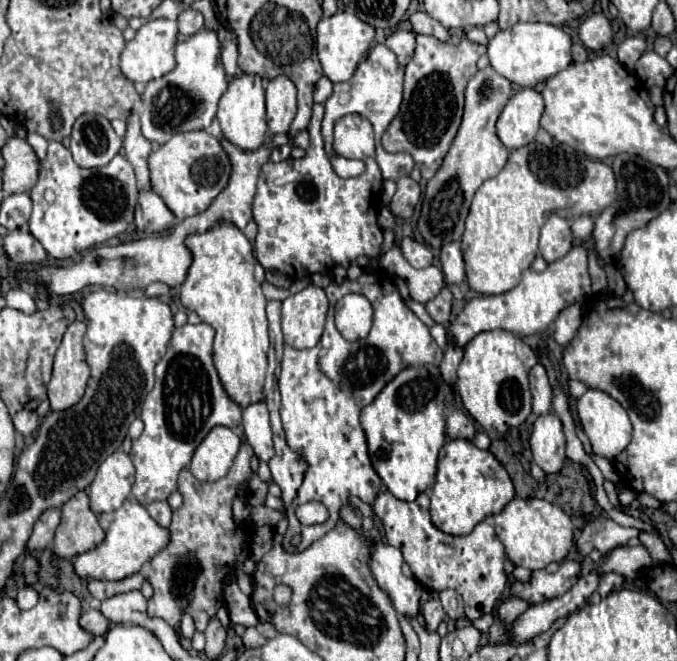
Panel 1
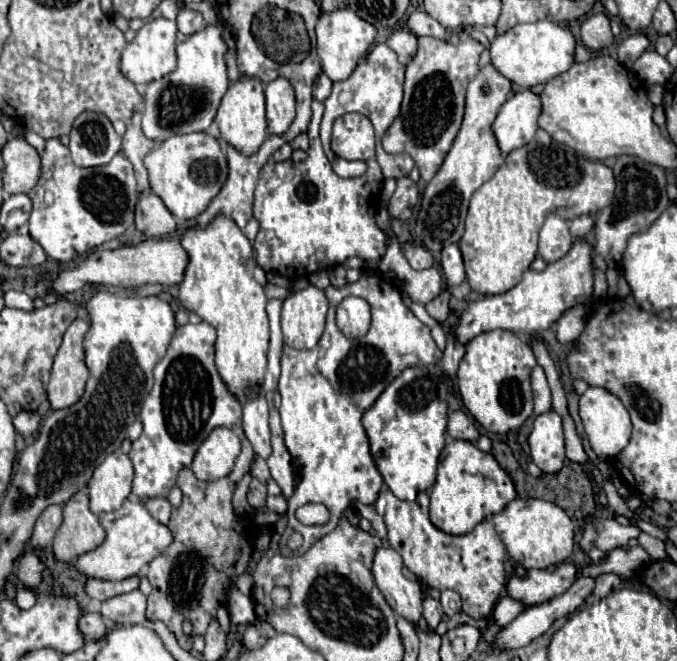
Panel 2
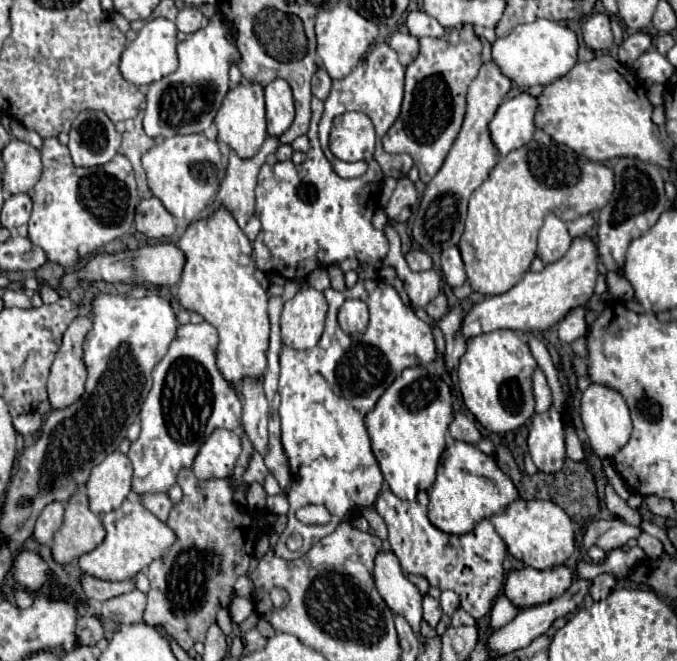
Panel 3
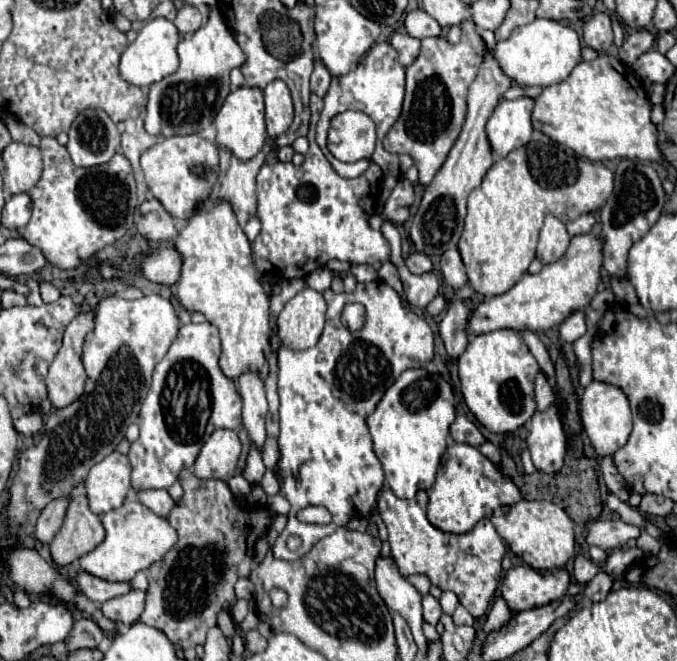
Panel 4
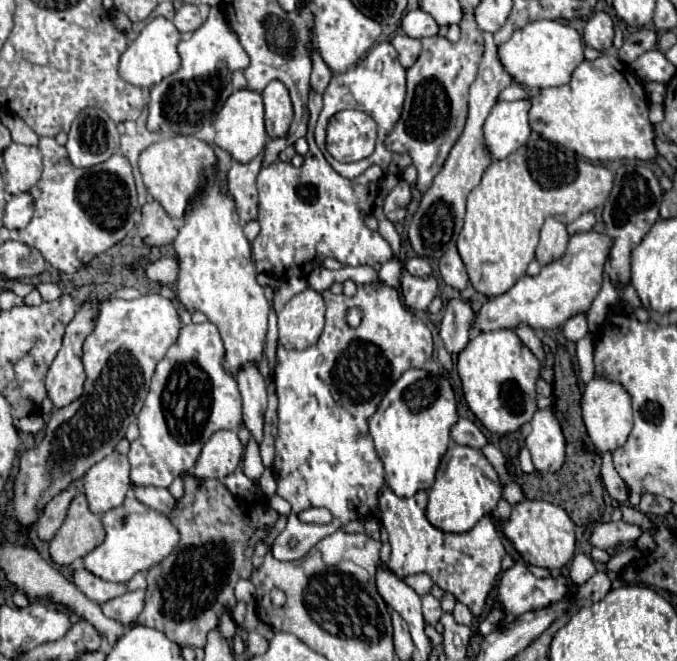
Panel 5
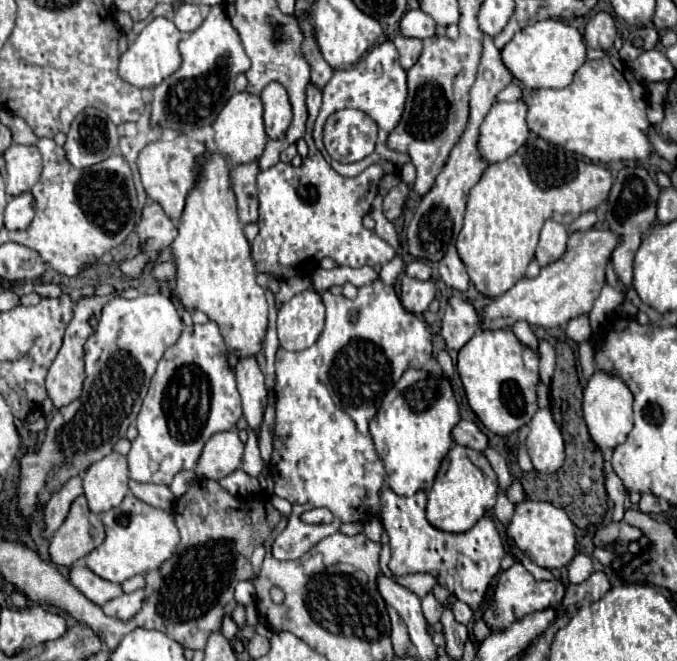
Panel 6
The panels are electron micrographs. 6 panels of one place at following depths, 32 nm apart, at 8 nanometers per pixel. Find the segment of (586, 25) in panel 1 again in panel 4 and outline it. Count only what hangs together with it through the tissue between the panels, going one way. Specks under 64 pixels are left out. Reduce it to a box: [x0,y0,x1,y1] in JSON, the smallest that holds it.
[584,12,612,52]

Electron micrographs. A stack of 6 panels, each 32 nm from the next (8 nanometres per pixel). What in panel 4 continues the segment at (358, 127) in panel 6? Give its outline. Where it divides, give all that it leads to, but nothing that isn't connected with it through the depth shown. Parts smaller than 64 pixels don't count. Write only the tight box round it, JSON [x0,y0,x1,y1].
[328,110,376,162]

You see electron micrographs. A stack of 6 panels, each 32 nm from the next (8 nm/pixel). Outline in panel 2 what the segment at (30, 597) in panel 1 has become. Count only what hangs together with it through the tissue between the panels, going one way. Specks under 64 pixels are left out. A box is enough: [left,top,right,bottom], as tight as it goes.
[16,588,36,610]

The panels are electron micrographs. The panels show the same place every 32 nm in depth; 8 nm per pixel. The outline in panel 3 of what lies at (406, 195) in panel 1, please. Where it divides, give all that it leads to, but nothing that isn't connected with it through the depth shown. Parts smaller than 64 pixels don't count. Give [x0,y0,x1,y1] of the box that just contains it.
[384,176,416,222]

